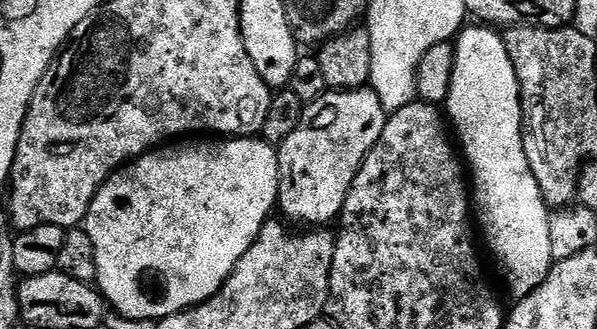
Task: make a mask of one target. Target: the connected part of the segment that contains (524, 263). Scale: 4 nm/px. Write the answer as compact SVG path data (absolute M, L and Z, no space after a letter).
M487 25L474 26L464 26L454 40L453 85L449 85L445 115L473 180L473 203L477 208L478 226L479 223L483 226L482 242L483 239L487 242L496 261L507 270L507 283L512 293L522 297L533 293L547 280L556 262L551 244L551 215L537 185L537 177L533 177L529 169L529 157L525 157L523 102L513 61L509 61L509 49L505 49L505 41L498 30Z

